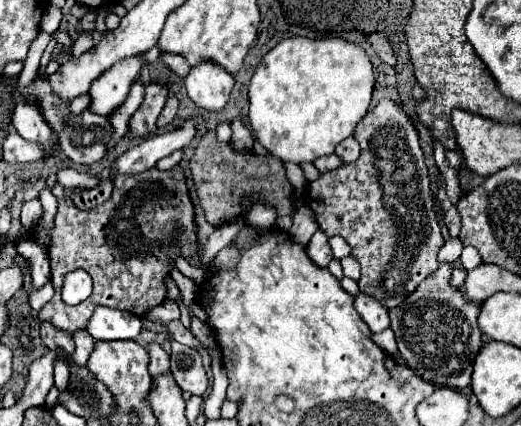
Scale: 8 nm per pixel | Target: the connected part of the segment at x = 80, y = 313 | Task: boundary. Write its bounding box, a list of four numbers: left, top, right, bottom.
[39,165,197,333]

